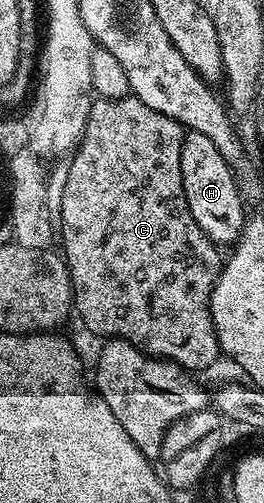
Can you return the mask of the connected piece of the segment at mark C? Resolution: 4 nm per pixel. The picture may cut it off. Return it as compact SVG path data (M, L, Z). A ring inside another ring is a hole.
M127 96L125 98L100 98L95 97L90 103L86 131L82 141L78 143L78 149L74 151L68 162L68 182L64 187L63 204L60 209L60 229L66 234L67 249L70 253L71 266L74 277L70 280L74 288L74 305L76 318L94 336L109 340L122 338L126 342L138 347L144 354L163 359L167 362L175 362L187 372L199 372L205 366L213 364L220 358L218 337L212 324L212 312L210 311L210 297L214 291L214 285L218 279L218 272L224 265L223 255L218 255L219 247L196 224L192 212L188 208L188 200L184 196L184 180L180 172L180 148L184 137L184 127L174 119L170 119L163 112L156 112L148 108L140 99Z

